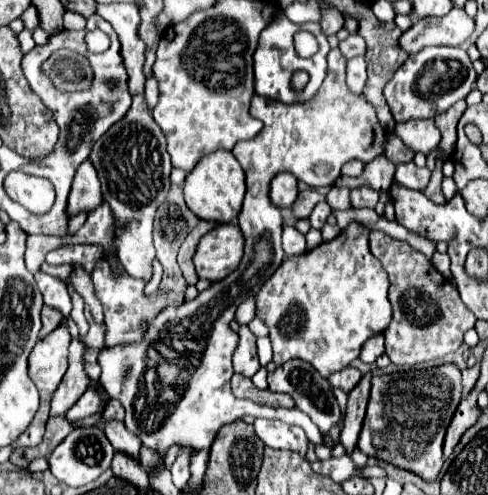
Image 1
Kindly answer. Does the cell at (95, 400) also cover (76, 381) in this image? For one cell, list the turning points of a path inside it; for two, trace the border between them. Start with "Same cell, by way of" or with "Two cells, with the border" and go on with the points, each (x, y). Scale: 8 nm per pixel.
Two cells, with the border (65, 416), (68, 408), (71, 408), (81, 398), (81, 395), (93, 385)

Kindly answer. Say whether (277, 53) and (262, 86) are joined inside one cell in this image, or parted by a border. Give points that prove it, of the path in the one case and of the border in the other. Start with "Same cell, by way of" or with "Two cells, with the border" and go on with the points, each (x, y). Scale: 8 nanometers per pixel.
Same cell, by way of (264, 78)

